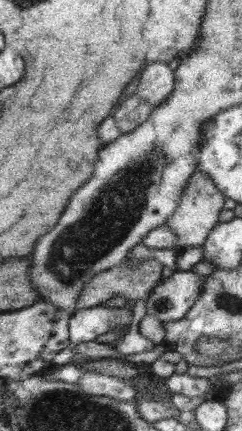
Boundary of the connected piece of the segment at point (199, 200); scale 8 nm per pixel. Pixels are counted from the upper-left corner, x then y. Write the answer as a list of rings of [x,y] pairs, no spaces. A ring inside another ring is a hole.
[[[199,171],[195,173],[190,179],[185,190],[185,196],[182,196],[181,204],[178,205],[177,212],[169,217],[165,225],[176,234],[178,244],[173,250],[180,252],[186,248],[196,248],[196,246],[203,246],[206,237],[214,226],[219,223],[219,216],[221,210],[224,209],[224,199],[222,192],[218,190],[218,186],[214,186],[211,179]]]

